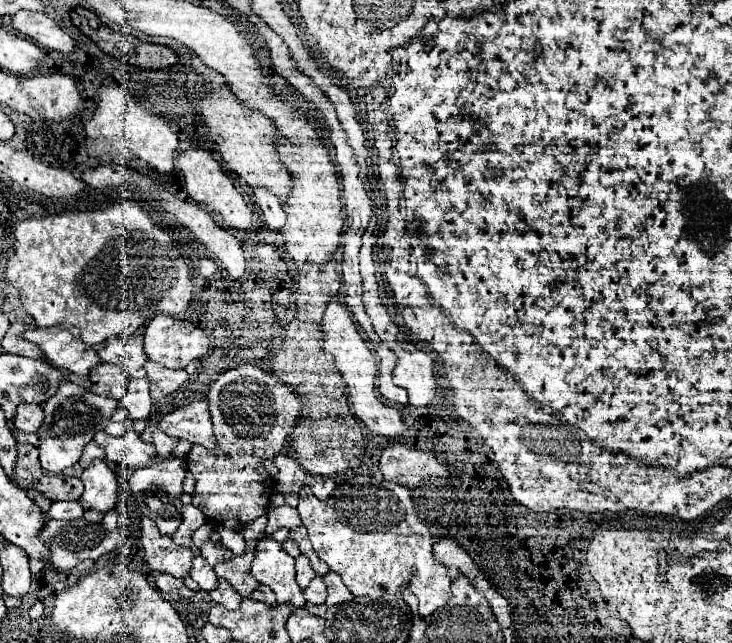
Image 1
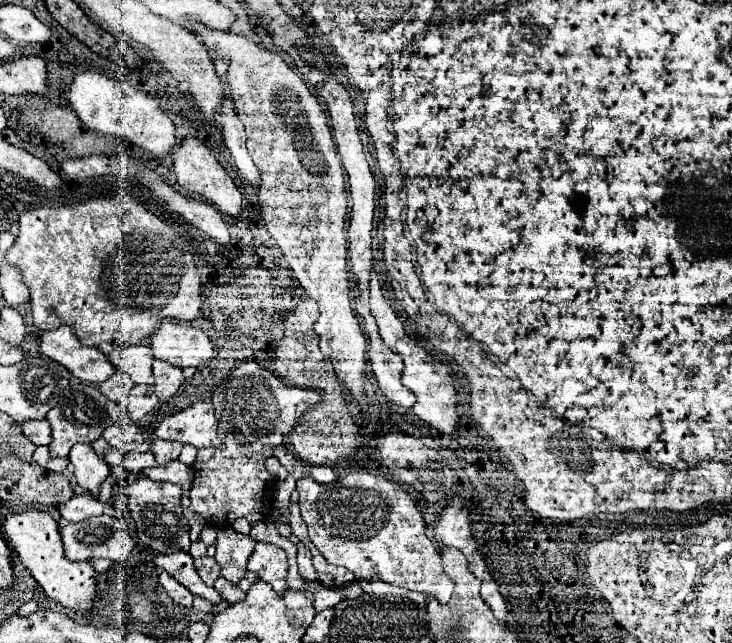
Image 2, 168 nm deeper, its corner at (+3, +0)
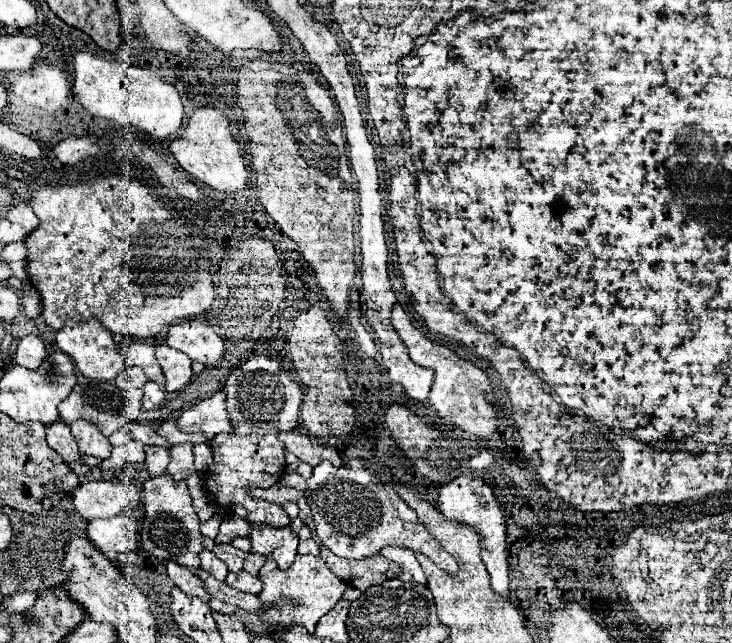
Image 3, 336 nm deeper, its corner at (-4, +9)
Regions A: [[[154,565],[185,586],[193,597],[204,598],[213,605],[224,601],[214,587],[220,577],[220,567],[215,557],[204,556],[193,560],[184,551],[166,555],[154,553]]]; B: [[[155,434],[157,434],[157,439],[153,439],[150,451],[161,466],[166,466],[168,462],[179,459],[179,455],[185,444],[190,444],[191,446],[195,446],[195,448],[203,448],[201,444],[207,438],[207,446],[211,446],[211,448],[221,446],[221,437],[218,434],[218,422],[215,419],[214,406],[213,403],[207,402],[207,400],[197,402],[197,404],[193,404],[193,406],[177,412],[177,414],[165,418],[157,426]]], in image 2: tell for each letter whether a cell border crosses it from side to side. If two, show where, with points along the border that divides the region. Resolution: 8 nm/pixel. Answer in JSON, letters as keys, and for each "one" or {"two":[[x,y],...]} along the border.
{"A":{"two":[[194,560],[192,563],[198,576],[207,585],[213,587]]},"B":{"two":[[157,438],[181,441],[184,444]]}}

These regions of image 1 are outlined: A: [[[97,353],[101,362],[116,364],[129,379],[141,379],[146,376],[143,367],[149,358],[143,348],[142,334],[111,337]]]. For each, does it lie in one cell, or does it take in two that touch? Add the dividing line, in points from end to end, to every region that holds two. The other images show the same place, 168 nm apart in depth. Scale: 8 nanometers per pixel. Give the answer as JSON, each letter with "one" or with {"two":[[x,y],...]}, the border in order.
{"A":"one"}

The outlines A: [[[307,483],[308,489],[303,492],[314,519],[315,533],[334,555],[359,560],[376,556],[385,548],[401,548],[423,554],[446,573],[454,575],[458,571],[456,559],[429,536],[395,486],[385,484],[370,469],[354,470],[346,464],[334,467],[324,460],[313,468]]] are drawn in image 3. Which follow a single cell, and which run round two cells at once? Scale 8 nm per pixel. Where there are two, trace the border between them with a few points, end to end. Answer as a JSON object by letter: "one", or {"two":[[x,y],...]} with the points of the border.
{"A":"one"}

